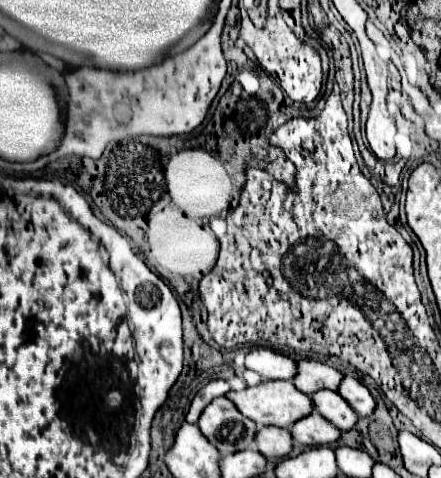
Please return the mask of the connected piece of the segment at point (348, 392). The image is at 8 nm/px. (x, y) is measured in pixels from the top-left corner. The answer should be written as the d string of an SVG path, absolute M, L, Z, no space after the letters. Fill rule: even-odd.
M345 376L343 382L339 384L339 396L343 400L347 400L347 404L351 404L351 408L359 414L359 416L371 416L375 410L375 400L369 394L369 390L353 376Z

